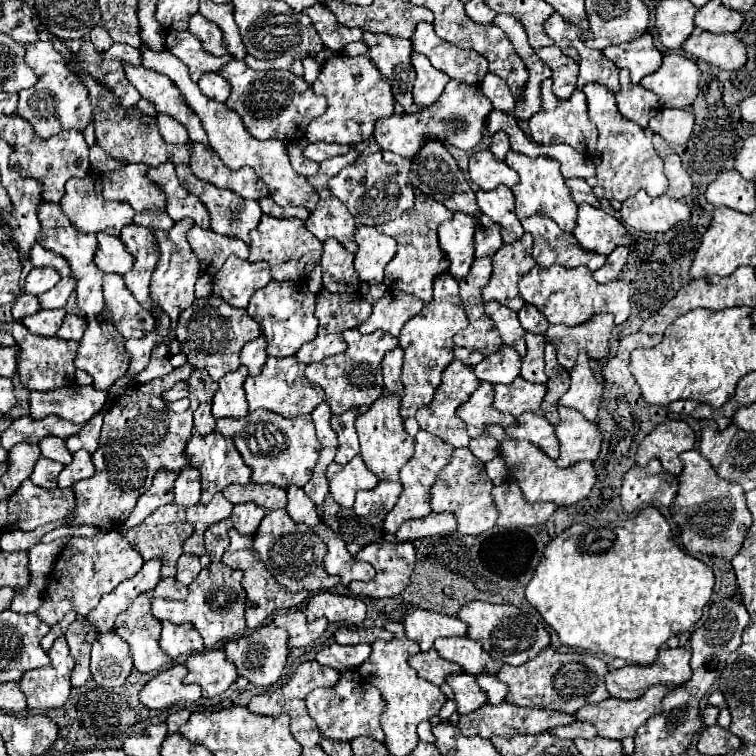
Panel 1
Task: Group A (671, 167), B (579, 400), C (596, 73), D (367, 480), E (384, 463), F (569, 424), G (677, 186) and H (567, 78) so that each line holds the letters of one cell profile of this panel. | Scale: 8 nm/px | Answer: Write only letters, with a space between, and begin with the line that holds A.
A G
B
C
D
E
F
H

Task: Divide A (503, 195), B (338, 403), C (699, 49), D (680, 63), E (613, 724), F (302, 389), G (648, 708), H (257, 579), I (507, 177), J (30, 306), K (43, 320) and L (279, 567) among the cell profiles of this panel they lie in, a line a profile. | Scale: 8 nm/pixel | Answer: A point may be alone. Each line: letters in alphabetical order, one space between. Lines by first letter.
A
B
C
D
E G
F
H
I
J
K
L

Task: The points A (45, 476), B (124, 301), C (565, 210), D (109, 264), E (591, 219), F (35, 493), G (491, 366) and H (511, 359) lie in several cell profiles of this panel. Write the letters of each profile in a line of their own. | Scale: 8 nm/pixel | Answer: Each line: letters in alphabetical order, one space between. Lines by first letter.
A
B
C
D
E
F
G H

